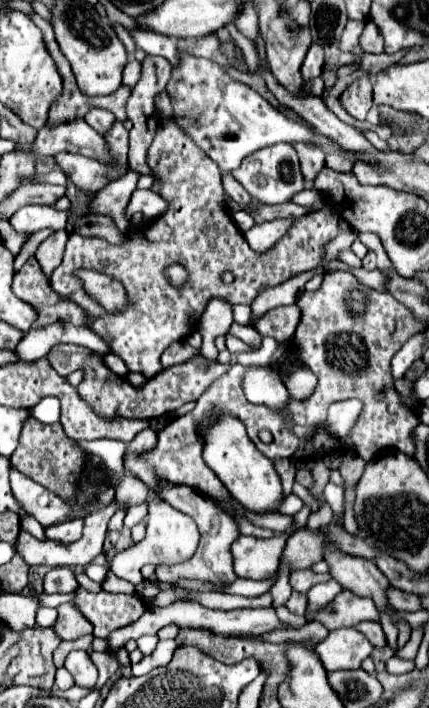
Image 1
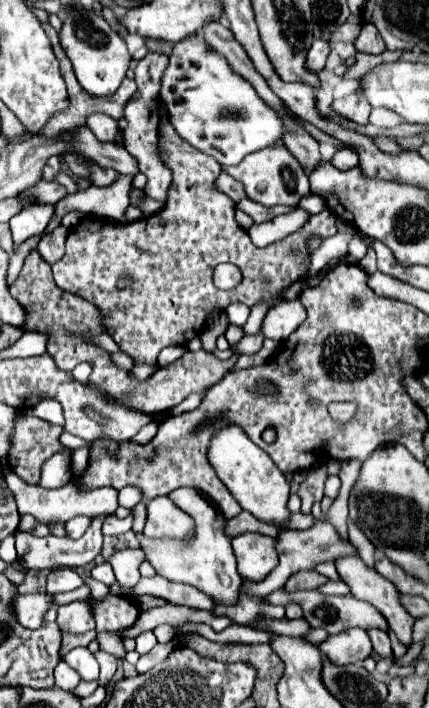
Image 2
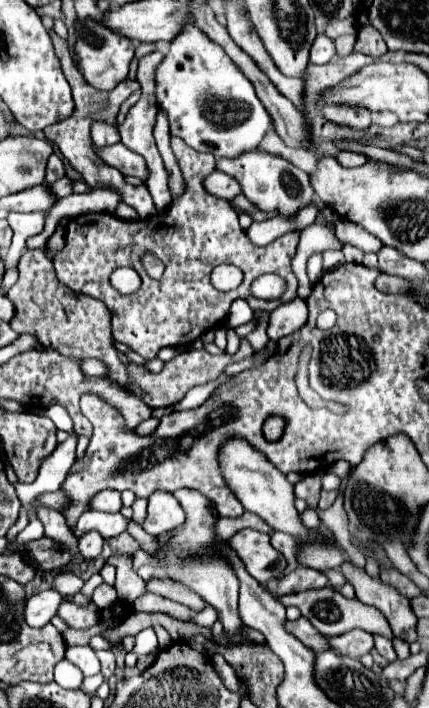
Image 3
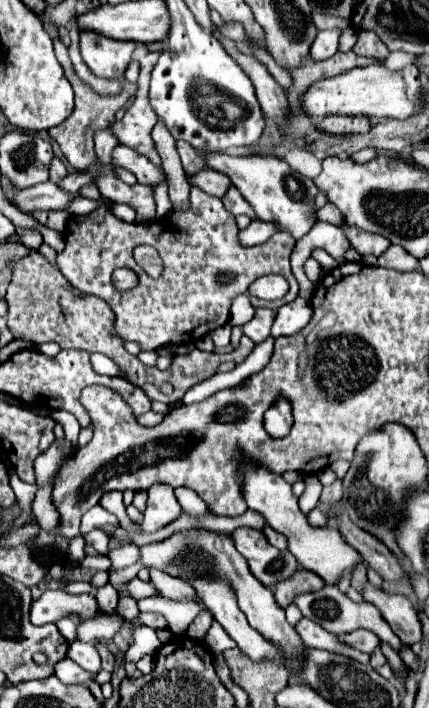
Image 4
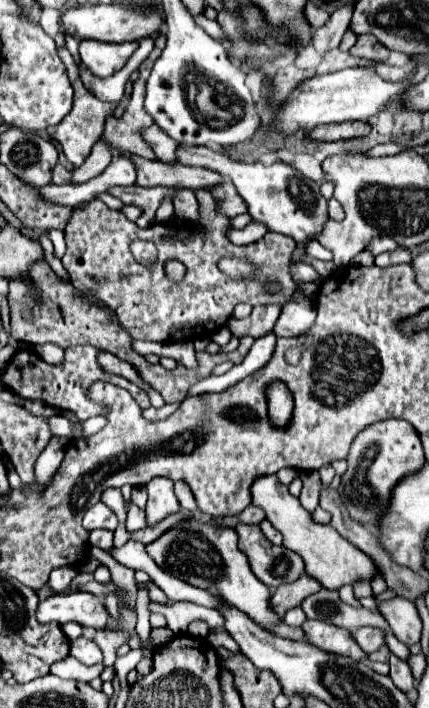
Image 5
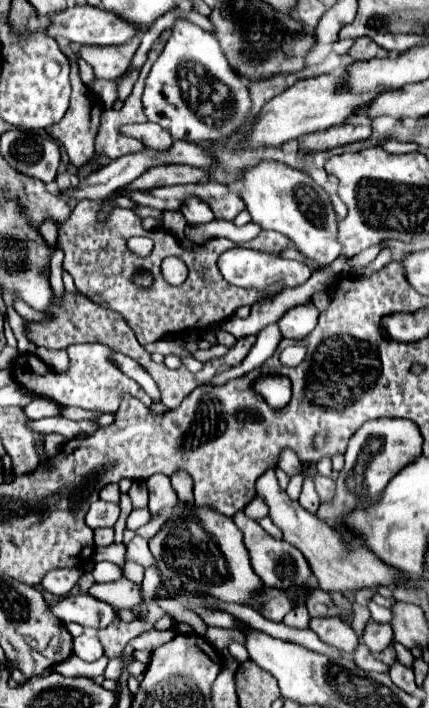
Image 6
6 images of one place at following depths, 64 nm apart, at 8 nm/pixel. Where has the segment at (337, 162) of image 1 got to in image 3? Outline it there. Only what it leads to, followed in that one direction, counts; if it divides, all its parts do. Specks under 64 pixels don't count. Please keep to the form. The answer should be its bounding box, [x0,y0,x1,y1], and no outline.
[338,152,368,166]

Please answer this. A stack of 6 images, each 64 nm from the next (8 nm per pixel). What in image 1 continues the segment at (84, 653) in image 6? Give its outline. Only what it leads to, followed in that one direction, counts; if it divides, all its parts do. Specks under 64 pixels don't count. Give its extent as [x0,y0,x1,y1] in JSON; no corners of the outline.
[66,650,98,688]

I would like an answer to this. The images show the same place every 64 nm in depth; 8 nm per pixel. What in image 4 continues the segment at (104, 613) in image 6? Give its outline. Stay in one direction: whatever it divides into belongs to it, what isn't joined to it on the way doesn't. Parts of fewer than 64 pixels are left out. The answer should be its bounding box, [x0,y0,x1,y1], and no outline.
[30,590,100,626]

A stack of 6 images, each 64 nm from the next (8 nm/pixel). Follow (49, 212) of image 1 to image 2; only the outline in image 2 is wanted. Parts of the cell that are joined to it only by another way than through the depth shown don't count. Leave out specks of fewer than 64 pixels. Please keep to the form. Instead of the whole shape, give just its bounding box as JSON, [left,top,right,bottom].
[10,204,54,252]

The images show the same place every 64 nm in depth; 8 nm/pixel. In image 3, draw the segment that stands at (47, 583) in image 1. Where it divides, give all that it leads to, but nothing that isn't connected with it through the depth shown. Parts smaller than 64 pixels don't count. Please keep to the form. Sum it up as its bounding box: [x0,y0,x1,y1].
[54,570,84,594]

